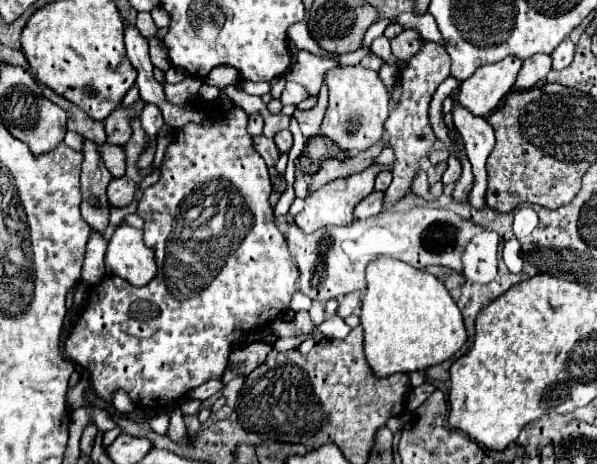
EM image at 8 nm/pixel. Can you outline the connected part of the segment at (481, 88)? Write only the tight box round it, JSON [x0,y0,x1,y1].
[460,58,522,116]

